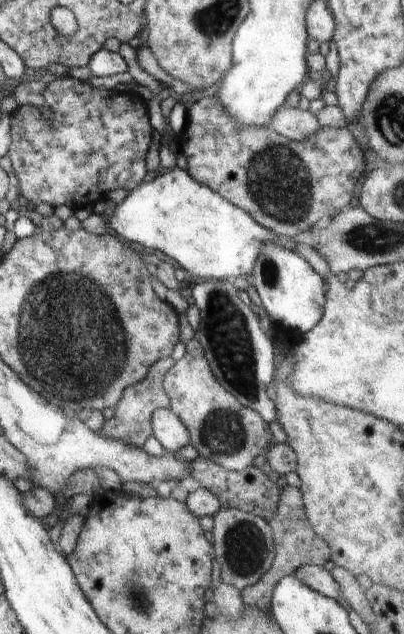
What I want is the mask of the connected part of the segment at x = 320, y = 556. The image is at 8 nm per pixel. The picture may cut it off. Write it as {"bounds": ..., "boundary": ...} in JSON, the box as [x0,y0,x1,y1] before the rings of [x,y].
{"bounds":[240,485,331,611],"boundary":[[[286,485],[281,489],[277,511],[273,513],[272,518],[267,522],[272,529],[274,537],[275,557],[273,558],[273,565],[271,565],[271,569],[268,569],[257,583],[240,591],[244,605],[251,605],[251,607],[255,605],[261,611],[270,611],[270,603],[275,585],[283,577],[293,574],[296,571],[296,567],[302,564],[324,566],[331,559],[331,551],[326,541],[321,539],[309,525],[303,505],[303,495],[301,495],[299,488]]]}

